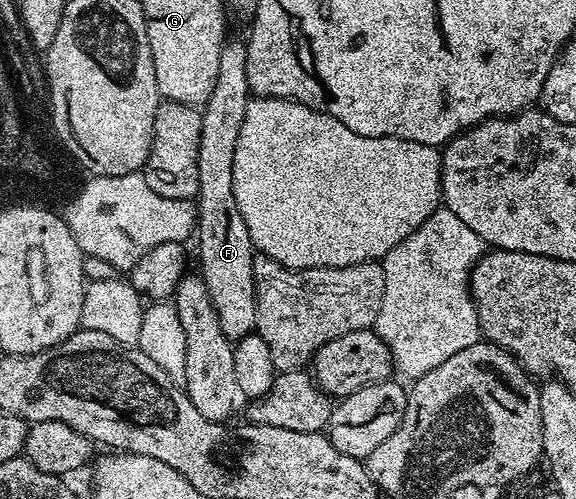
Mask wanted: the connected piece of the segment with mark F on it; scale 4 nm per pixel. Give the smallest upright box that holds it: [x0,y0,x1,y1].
[195,37,257,340]

